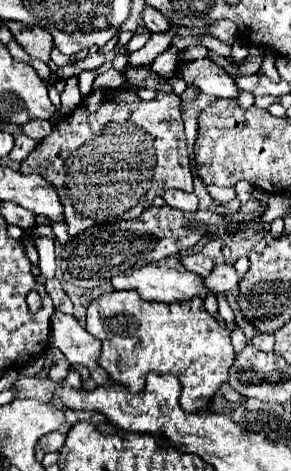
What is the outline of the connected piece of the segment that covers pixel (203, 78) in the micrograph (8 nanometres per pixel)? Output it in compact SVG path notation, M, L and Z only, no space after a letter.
M195 59L185 63L177 69L177 77L187 85L195 85L201 93L213 95L217 99L235 99L239 91L231 75L211 59Z

